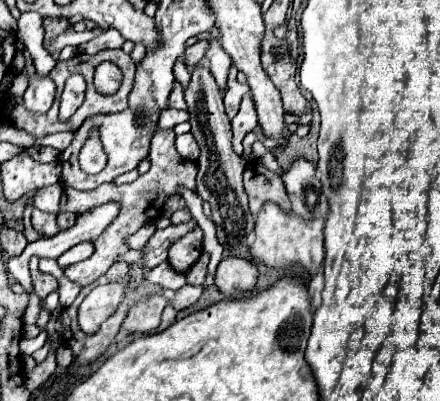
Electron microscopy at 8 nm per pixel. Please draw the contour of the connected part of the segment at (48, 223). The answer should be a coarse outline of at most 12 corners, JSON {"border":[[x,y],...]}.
{"border":[[32,210],[32,228],[44,236],[58,232],[56,214]]}

